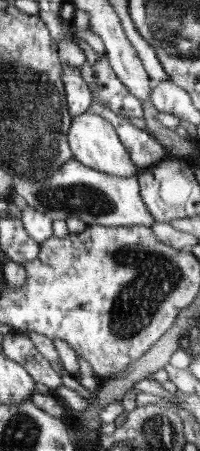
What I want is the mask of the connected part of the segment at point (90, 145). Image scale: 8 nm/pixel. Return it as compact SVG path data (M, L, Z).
M91 111L78 115L69 129L68 141L70 141L72 155L76 161L83 162L90 169L96 169L100 173L108 173L108 175L120 178L135 177L139 173L138 166L132 162L114 127L100 115Z

